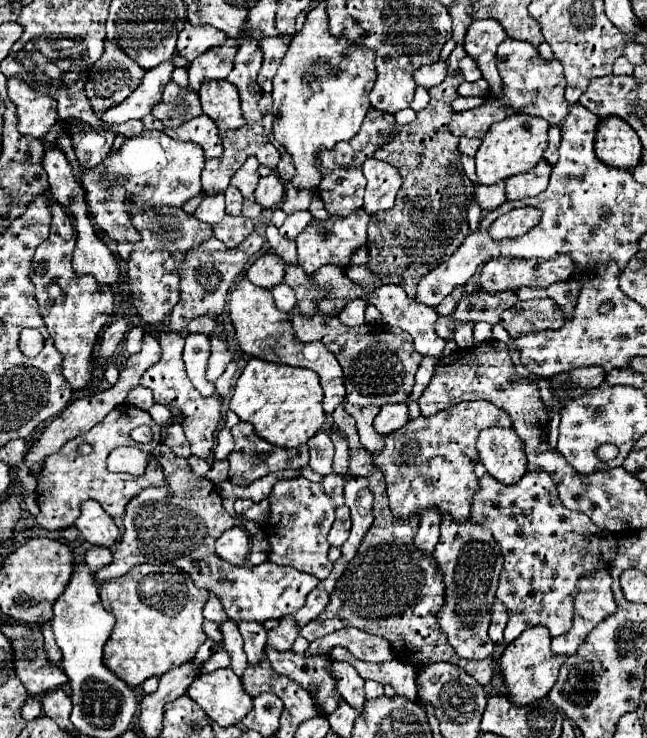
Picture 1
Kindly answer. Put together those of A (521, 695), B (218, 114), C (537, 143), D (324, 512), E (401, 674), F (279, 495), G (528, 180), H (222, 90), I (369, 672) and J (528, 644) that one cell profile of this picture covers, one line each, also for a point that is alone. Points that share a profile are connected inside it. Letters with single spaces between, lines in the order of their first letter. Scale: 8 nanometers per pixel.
A J
B H
C
D F
E I
G

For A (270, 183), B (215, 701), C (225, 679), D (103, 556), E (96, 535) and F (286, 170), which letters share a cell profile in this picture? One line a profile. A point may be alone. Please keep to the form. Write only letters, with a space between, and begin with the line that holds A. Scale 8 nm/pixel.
A
B C
D
E
F

